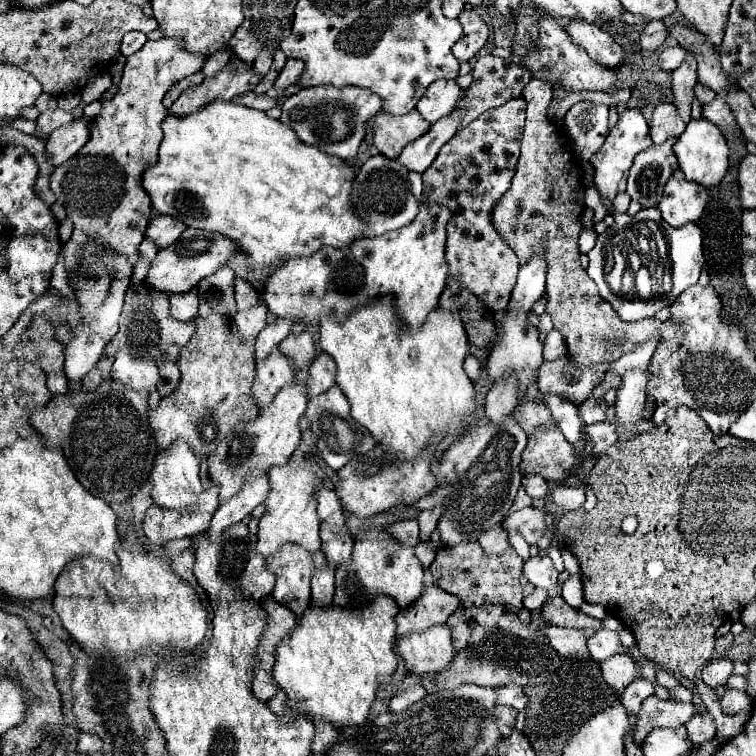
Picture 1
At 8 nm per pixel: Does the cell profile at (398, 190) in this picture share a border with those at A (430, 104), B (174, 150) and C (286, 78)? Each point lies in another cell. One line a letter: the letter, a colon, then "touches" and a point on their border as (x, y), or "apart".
A: apart
B: touches (353, 209)
C: apart

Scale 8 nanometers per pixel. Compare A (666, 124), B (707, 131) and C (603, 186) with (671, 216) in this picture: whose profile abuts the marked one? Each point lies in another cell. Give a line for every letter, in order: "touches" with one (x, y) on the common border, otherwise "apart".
A: apart
B: touches (692, 181)
C: apart

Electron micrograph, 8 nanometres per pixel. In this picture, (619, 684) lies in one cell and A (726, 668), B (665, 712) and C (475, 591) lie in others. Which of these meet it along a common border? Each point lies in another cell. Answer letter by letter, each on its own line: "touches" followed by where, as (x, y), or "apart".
A: apart
B: apart
C: apart

